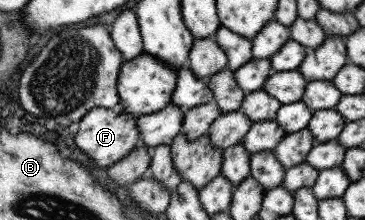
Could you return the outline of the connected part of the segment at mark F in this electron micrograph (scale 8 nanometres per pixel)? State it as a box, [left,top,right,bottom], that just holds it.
[73,106,139,167]

